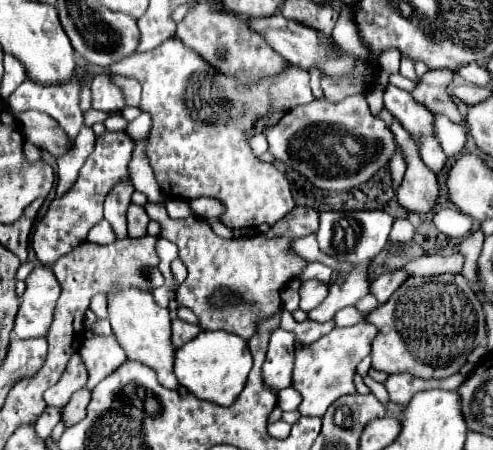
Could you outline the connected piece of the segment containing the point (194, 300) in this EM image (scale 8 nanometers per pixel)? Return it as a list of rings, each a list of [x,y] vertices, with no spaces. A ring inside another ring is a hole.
[[[152,203],[146,205],[146,213],[152,221],[160,225],[160,237],[178,245],[178,259],[188,269],[186,281],[176,289],[175,298],[178,305],[194,311],[204,331],[222,329],[222,331],[236,333],[244,339],[252,337],[254,323],[260,315],[268,317],[270,313],[276,313],[280,309],[282,289],[286,287],[288,281],[292,281],[306,269],[308,261],[292,251],[292,243],[300,237],[306,237],[308,233],[316,233],[318,217],[320,217],[320,213],[314,207],[294,207],[290,213],[286,213],[286,217],[274,223],[266,233],[258,233],[252,237],[238,237],[238,239],[236,237],[222,239],[214,235],[208,223],[200,217],[170,219],[164,205],[152,205]],[[218,287],[230,287],[242,293],[246,301],[252,301],[256,305],[212,311],[208,305],[208,297]]]

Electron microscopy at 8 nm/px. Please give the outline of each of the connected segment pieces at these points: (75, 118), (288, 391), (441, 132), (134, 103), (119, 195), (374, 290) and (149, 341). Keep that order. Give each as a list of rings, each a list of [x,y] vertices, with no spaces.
[[[72,77],[72,81],[64,85],[36,85],[32,81],[24,81],[8,99],[6,105],[12,107],[12,115],[18,115],[22,111],[34,109],[48,113],[54,117],[60,127],[66,131],[68,139],[74,139],[84,123],[82,111],[78,107],[78,83]]]
[[[286,387],[278,393],[278,407],[282,411],[296,411],[300,405],[300,395],[294,387]]]
[[[436,115],[436,137],[450,159],[460,157],[466,149],[466,131],[442,115]]]
[[[112,75],[112,81],[122,89],[124,97],[126,97],[126,105],[130,107],[139,107],[140,105],[140,85],[136,79],[130,77],[120,77],[120,75]]]
[[[118,183],[110,193],[104,203],[104,219],[112,225],[112,231],[116,239],[126,239],[128,229],[126,229],[126,209],[130,205],[130,197],[134,193],[134,187],[130,183]]]
[[[392,271],[392,273],[384,273],[380,277],[376,277],[372,283],[370,283],[370,293],[378,299],[378,303],[386,303],[388,297],[402,285],[402,281],[406,279],[408,275],[404,271]]]
[[[114,287],[108,293],[108,319],[112,325],[112,331],[126,351],[128,359],[140,361],[148,367],[152,367],[158,375],[158,381],[166,389],[178,389],[178,381],[174,377],[172,365],[174,365],[174,347],[170,345],[170,315],[168,309],[162,309],[156,305],[152,293],[140,291],[140,289],[120,289]]]

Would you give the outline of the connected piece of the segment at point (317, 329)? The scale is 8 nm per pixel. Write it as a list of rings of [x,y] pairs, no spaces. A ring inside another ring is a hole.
[[[282,309],[282,323],[280,323],[280,329],[286,329],[290,333],[296,335],[296,345],[310,345],[314,343],[318,337],[326,335],[328,333],[328,327],[334,327],[334,321],[328,321],[328,323],[314,323],[310,319],[298,323],[294,321],[294,317]]]

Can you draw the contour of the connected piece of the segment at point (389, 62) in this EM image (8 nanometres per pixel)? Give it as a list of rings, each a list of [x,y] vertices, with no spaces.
[[[396,49],[384,51],[384,55],[380,57],[380,67],[388,71],[388,75],[396,75],[400,69],[400,53]]]

